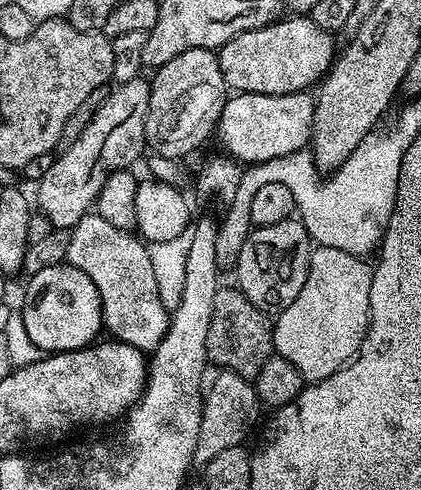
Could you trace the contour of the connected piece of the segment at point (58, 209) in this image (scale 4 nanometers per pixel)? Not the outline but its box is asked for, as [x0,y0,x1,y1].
[35,78,151,230]

